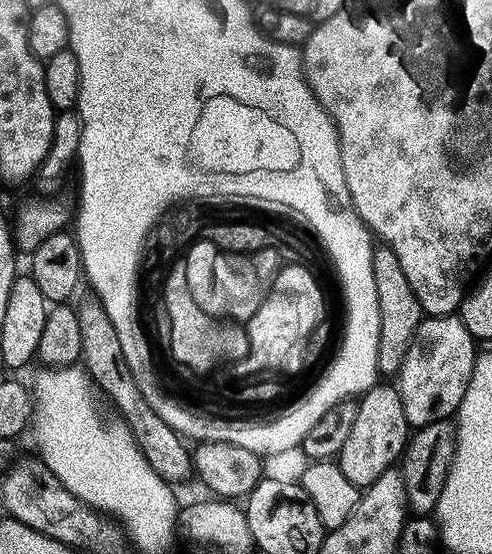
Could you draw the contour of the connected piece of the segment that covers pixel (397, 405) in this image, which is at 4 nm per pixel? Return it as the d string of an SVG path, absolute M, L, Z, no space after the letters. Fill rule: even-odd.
M394 385L370 386L358 399L358 404L357 421L353 423L353 429L349 431L349 436L337 455L337 461L341 472L345 472L345 476L349 476L355 486L366 488L400 461L409 441L409 427L401 396Z

